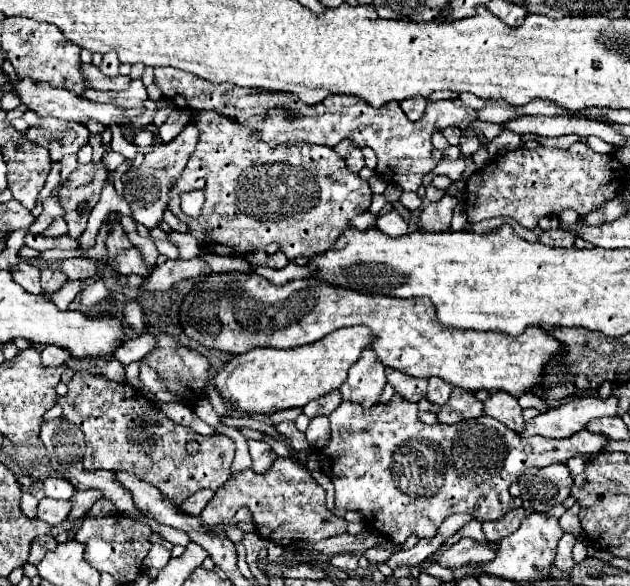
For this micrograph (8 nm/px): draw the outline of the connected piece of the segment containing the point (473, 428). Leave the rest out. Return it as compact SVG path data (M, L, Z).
M397 393L389 403L375 403L371 409L343 401L331 415L331 443L317 451L321 471L327 473L335 485L335 507L343 511L359 511L369 529L403 543L409 535L435 537L439 525L455 513L469 513L477 521L497 521L507 511L521 507L519 497L511 497L509 483L531 467L547 467L551 463L565 463L575 455L601 453L607 437L587 433L585 429L567 439L519 437L503 423L491 417L477 417L455 425L425 425L417 419L417 403L403 401Z

